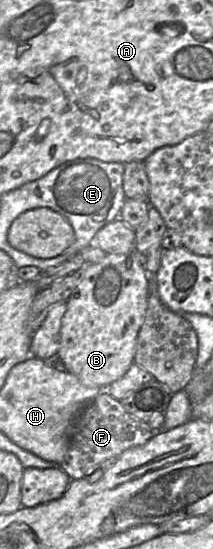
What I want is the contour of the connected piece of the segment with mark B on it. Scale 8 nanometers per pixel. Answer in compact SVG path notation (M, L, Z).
M137 250L131 255L107 254L105 258L99 263L85 264L84 268L82 269L81 281L67 300L67 311L62 318L57 357L61 359L65 365L66 371L75 375L85 386L98 388L101 390L105 390L112 382L124 376L131 365L134 363L138 334L145 320L148 307L148 295L149 282L148 273L145 269L145 256Z

